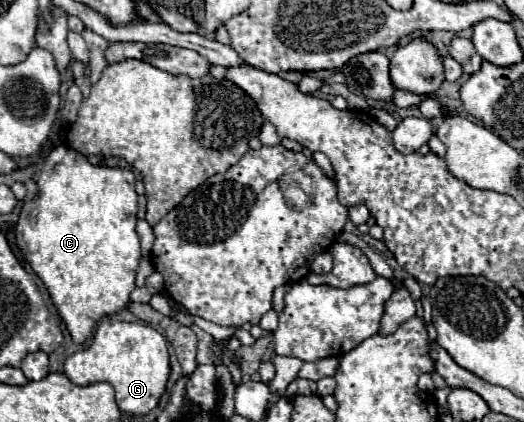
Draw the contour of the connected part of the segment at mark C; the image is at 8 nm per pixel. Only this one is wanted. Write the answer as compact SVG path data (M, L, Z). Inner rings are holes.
M60 144L48 154L36 180L38 196L22 206L20 220L16 224L16 244L24 252L32 270L46 284L52 302L76 344L82 344L90 338L92 328L102 316L124 310L130 302L128 294L134 290L136 270L142 256L136 234L138 194L134 182L136 176L132 170L94 166L84 154Z

